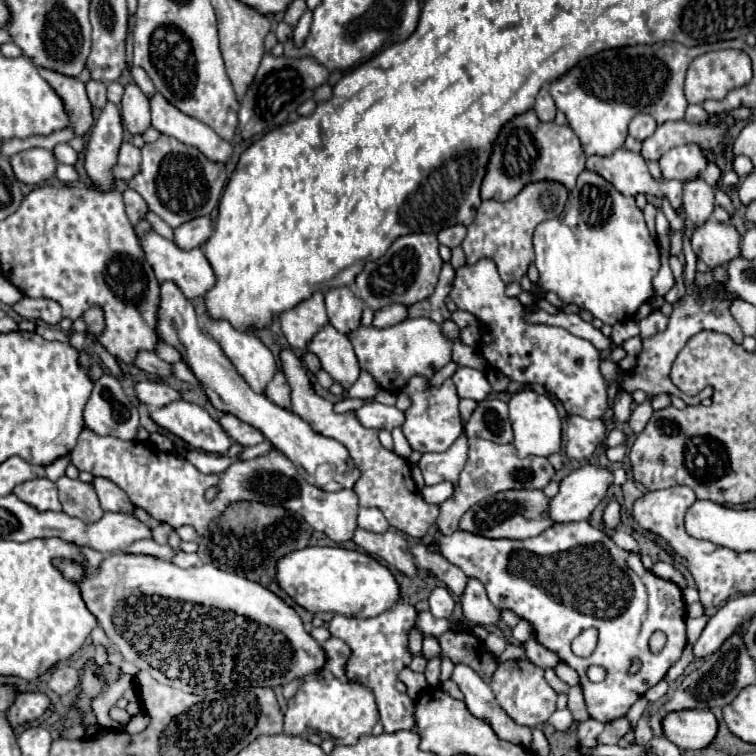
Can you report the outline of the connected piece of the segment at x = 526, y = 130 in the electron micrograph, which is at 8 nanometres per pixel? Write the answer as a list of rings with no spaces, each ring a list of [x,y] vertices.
[[[530,109],[528,113],[518,115],[510,123],[504,125],[496,139],[494,155],[488,165],[488,175],[482,183],[482,199],[500,199],[508,201],[524,187],[524,183],[532,183],[536,179],[556,179],[564,183],[568,189],[576,185],[578,175],[584,167],[586,155],[580,147],[580,139],[570,129],[570,125],[556,125],[554,121],[542,123],[536,113]]]

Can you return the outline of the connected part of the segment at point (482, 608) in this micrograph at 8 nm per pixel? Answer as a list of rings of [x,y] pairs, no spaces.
[[[468,577],[466,589],[462,593],[462,609],[464,617],[470,625],[494,625],[500,619],[500,611],[492,607],[484,583],[476,577]]]

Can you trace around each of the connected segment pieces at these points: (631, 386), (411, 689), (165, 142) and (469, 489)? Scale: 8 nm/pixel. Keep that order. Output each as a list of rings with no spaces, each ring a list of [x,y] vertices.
[[[684,295],[682,299],[678,299],[674,303],[674,311],[670,315],[670,321],[668,321],[668,327],[666,331],[662,333],[656,333],[648,339],[642,341],[642,351],[636,359],[636,367],[630,369],[630,371],[618,371],[618,363],[612,363],[612,361],[602,361],[600,363],[600,371],[604,375],[604,381],[606,385],[610,385],[612,381],[616,381],[618,389],[620,391],[626,391],[626,393],[634,393],[636,389],[644,391],[648,397],[654,397],[658,393],[674,393],[678,395],[680,399],[684,399],[686,405],[700,405],[702,399],[706,397],[712,397],[712,389],[704,389],[704,393],[698,393],[694,397],[686,397],[686,393],[682,393],[672,381],[670,381],[670,365],[672,361],[676,359],[676,355],[682,351],[682,347],[688,343],[690,337],[694,337],[696,333],[700,333],[702,329],[710,329],[710,331],[716,331],[716,333],[726,333],[730,335],[734,341],[742,341],[742,331],[738,327],[738,323],[734,321],[734,317],[730,315],[730,309],[728,309],[728,301],[722,301],[722,299],[714,299],[714,297],[708,297],[706,301],[698,301],[696,297],[692,295]]]
[[[404,667],[404,669],[398,673],[398,679],[408,687],[408,695],[410,695],[412,699],[416,699],[416,697],[420,695],[420,691],[424,691],[424,689],[428,687],[424,675],[422,675],[422,673],[414,673],[414,671],[408,669],[408,667]]]
[[[160,135],[158,141],[142,147],[140,171],[126,183],[144,197],[152,213],[176,229],[194,217],[212,213],[226,185],[226,169],[222,163],[208,163],[208,159],[204,159],[204,155],[194,147],[188,147],[168,135]]]
[[[470,437],[468,439],[470,451],[468,451],[468,461],[466,467],[460,473],[460,481],[458,481],[458,489],[454,491],[454,495],[444,501],[440,505],[440,515],[438,515],[438,529],[444,531],[444,535],[450,535],[452,531],[458,529],[458,523],[462,519],[462,515],[478,501],[498,493],[498,491],[510,491],[510,489],[544,489],[552,475],[554,475],[554,467],[548,463],[546,457],[526,457],[520,459],[516,455],[516,447],[512,447],[510,443],[502,445],[502,443],[494,443],[494,441],[486,441],[480,437]]]

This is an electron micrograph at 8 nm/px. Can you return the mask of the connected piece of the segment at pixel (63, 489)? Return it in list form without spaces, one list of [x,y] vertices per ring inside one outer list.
[[[62,475],[56,481],[62,511],[70,517],[78,517],[84,523],[96,523],[102,519],[102,507],[98,501],[98,495],[90,483],[84,483],[80,479],[70,479]]]

